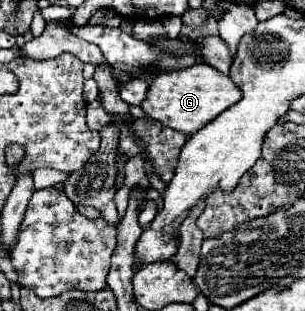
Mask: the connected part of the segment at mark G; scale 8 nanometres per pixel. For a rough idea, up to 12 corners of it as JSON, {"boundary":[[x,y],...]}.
{"boundary":[[207,63],[157,75],[141,109],[193,135],[243,97]]}

